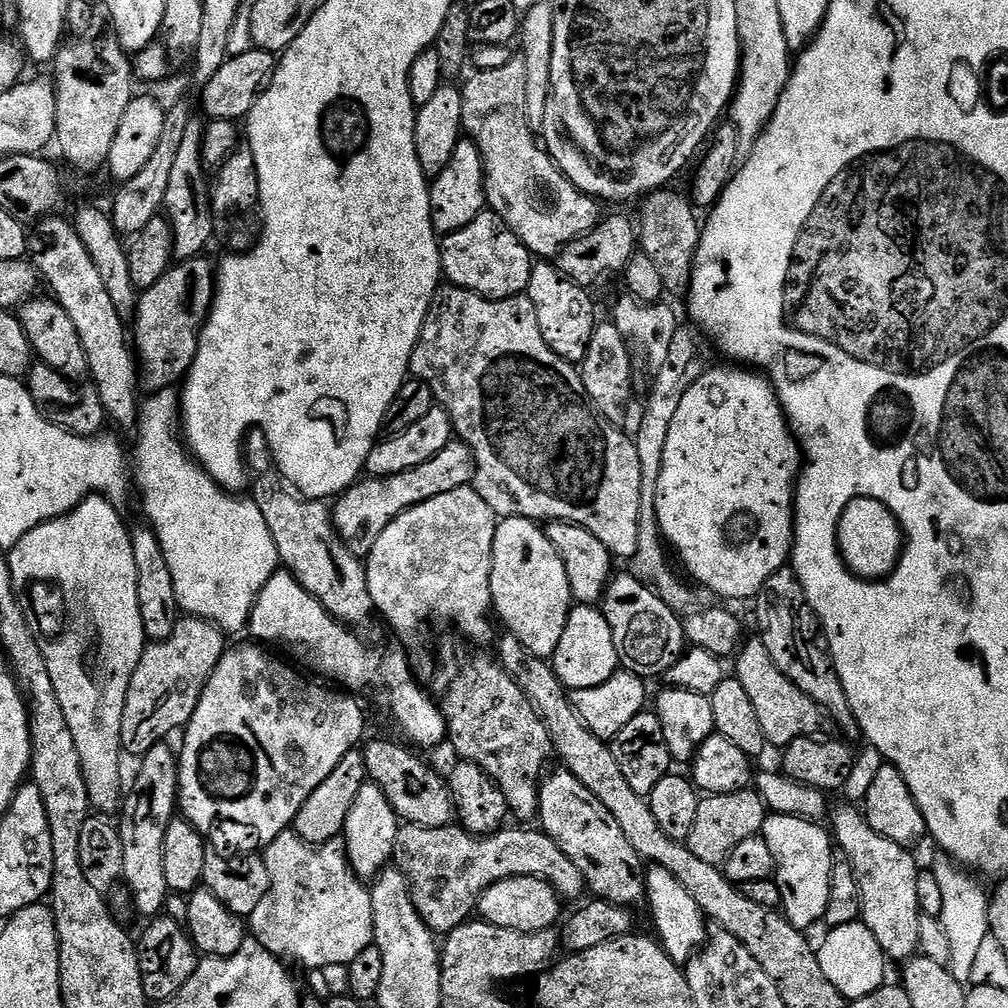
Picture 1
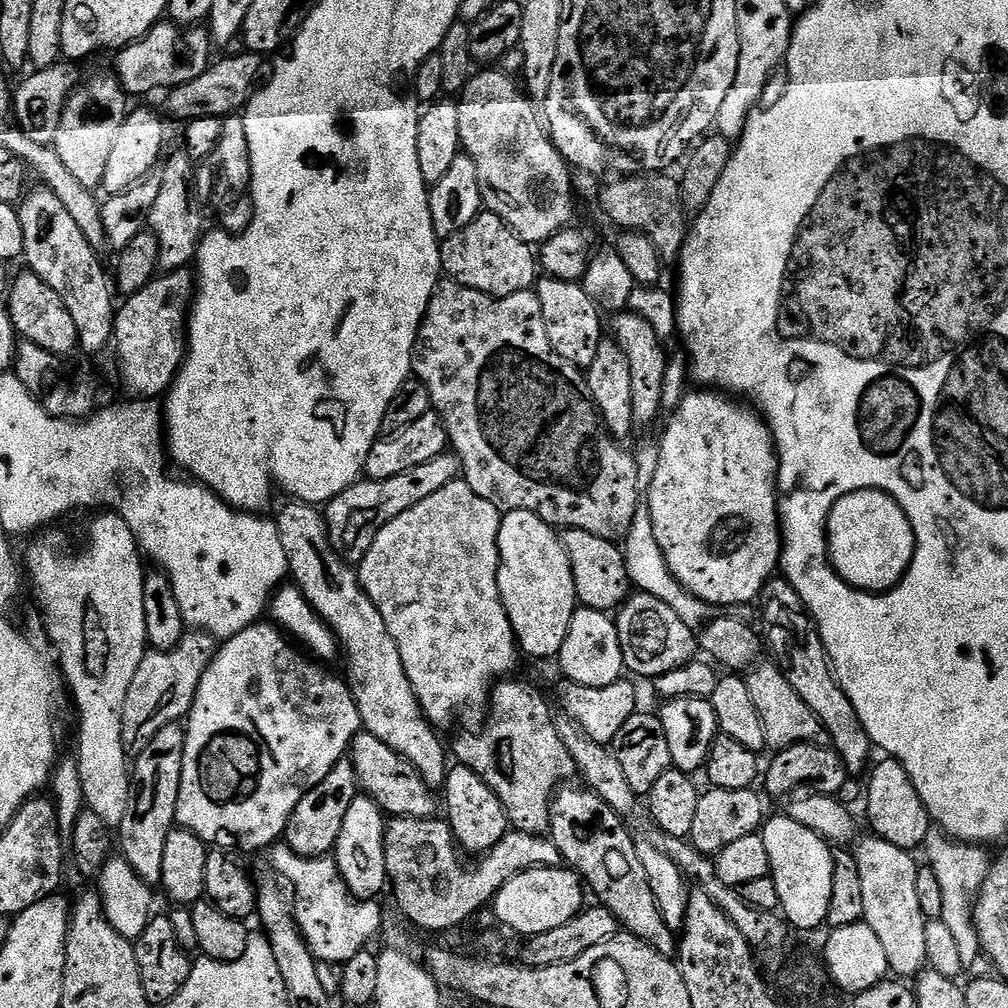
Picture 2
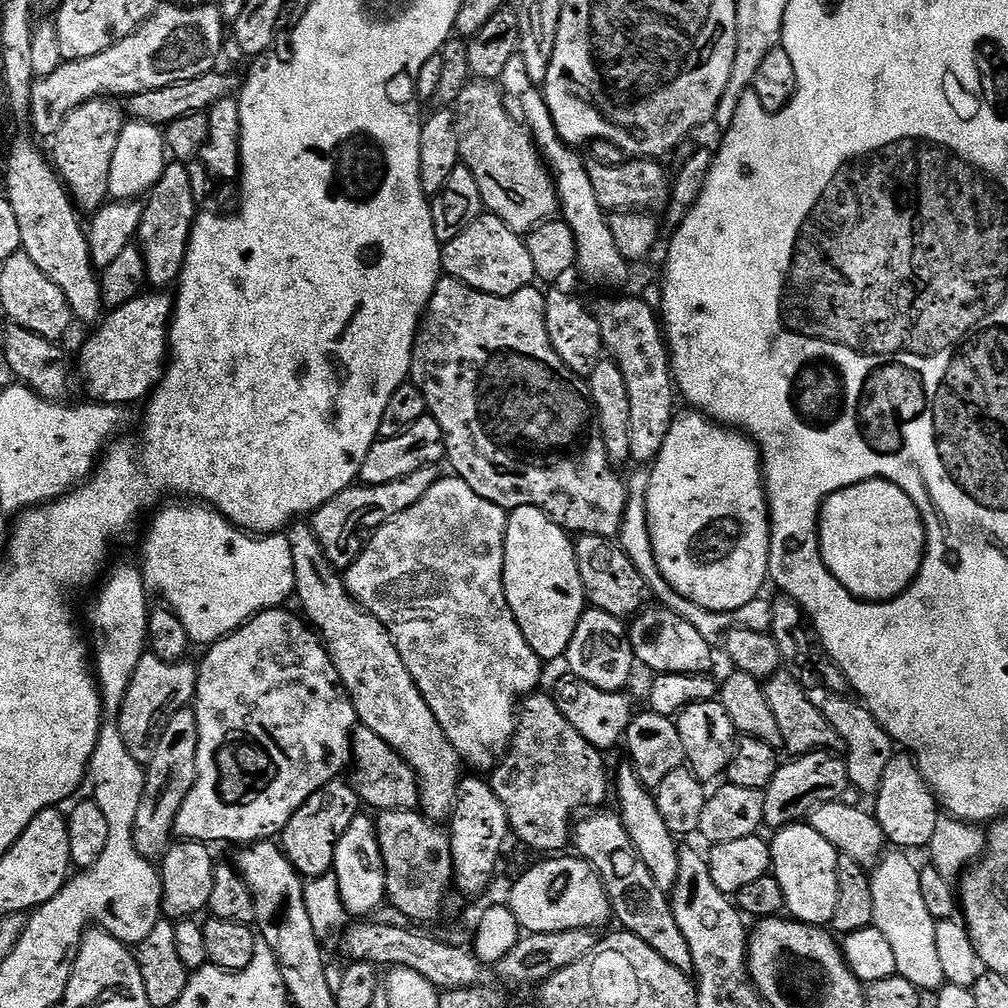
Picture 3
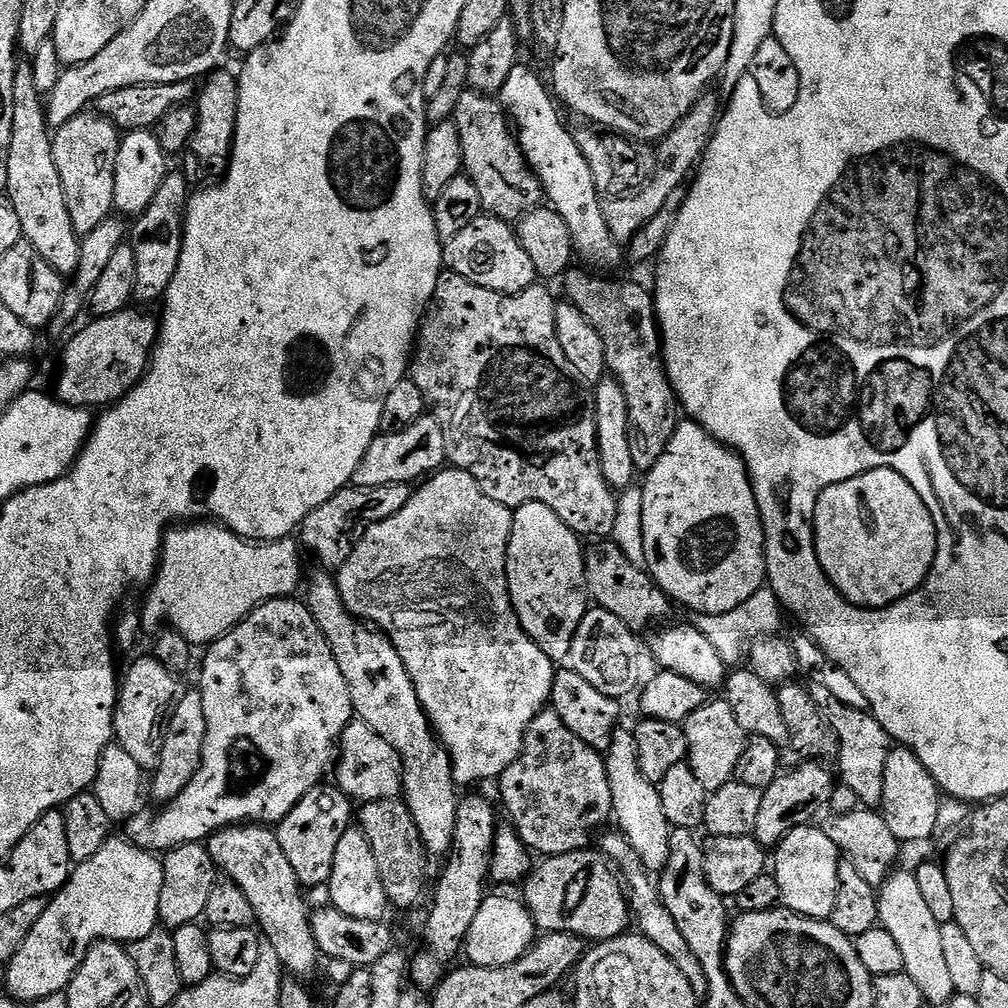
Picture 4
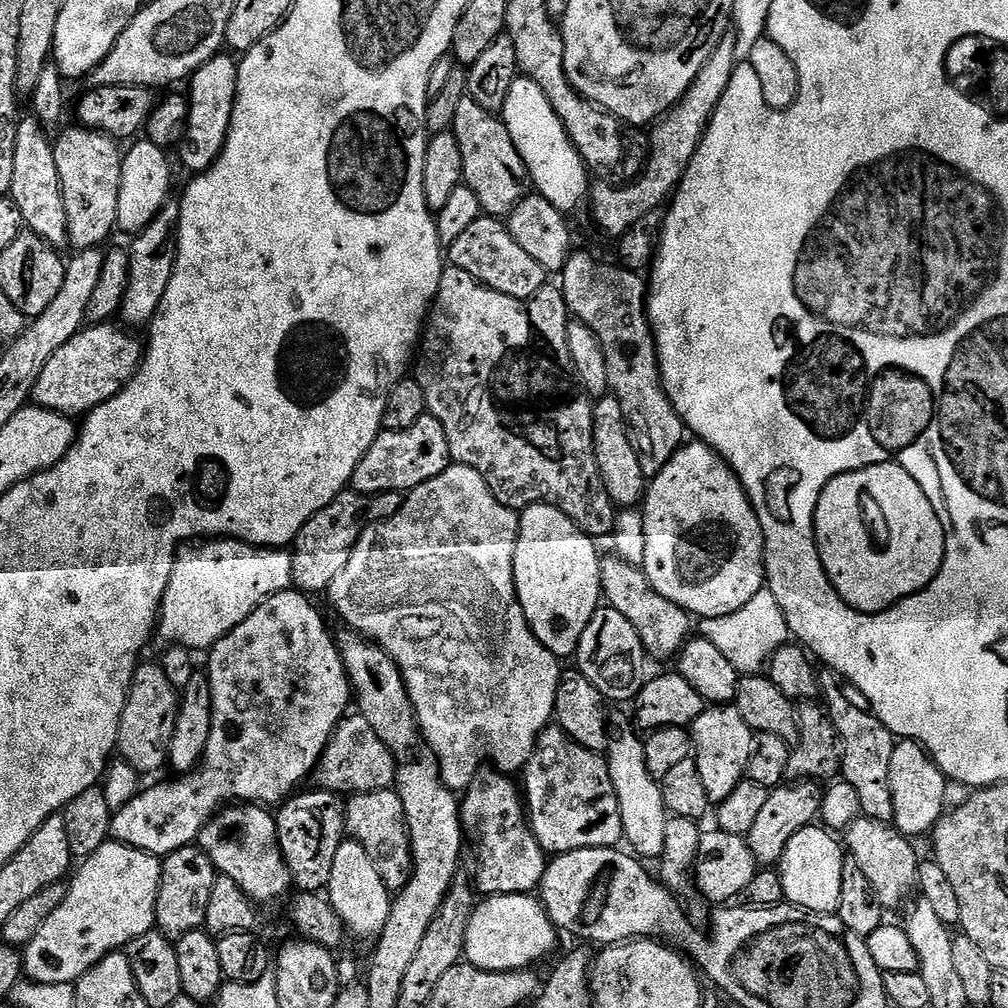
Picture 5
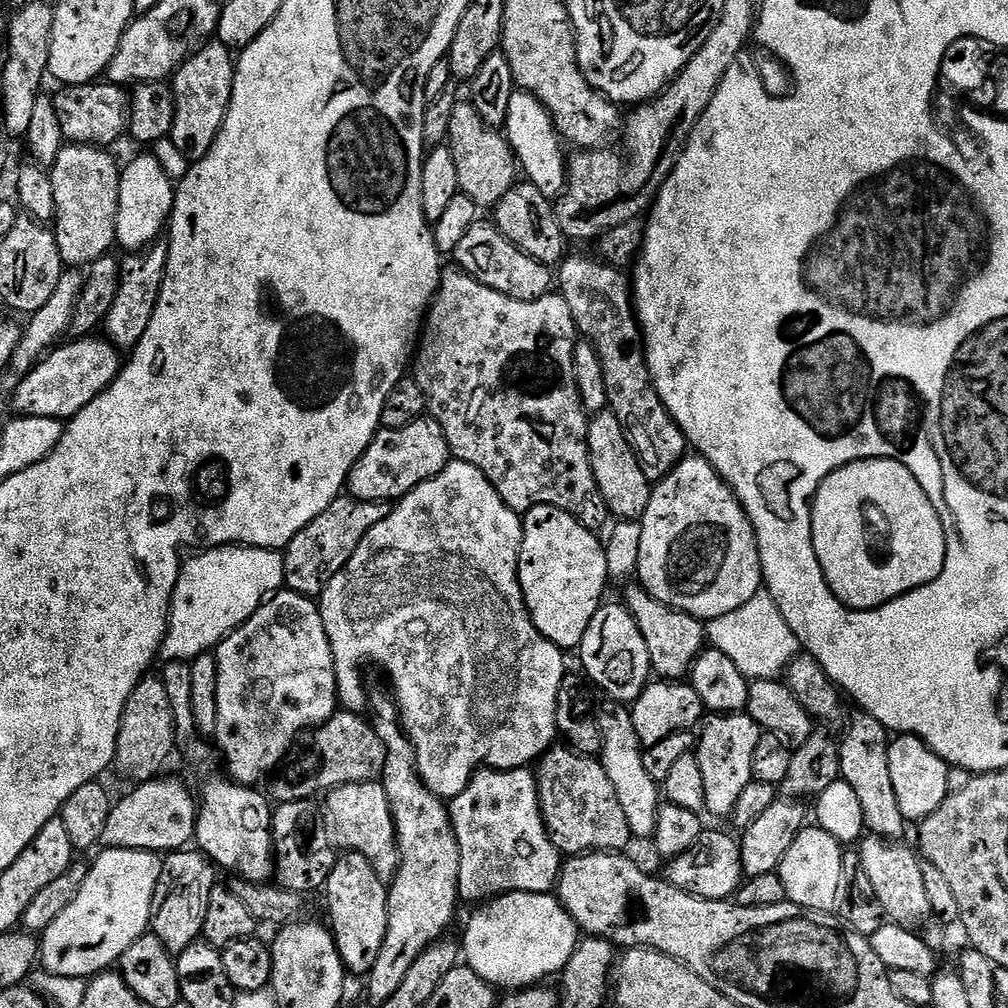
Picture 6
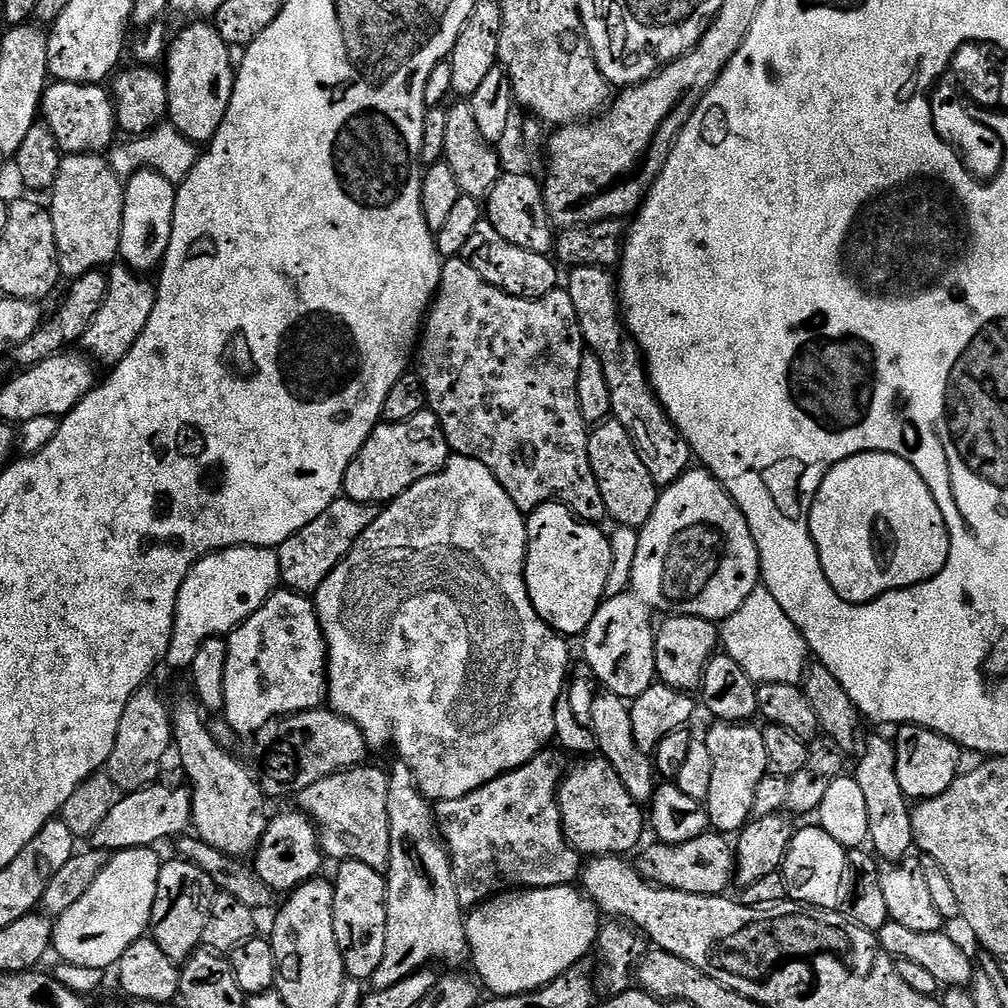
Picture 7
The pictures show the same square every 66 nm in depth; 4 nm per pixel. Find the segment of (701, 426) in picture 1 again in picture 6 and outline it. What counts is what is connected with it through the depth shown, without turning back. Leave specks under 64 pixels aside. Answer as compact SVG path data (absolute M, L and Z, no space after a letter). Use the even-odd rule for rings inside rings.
M689 455L666 479L653 487L640 529L642 546L638 546L636 559L638 580L648 593L663 604L707 622L722 618L722 614L730 614L730 610L738 610L738 606L746 606L746 602L761 591L760 547L750 518L744 513L731 486L703 456Z

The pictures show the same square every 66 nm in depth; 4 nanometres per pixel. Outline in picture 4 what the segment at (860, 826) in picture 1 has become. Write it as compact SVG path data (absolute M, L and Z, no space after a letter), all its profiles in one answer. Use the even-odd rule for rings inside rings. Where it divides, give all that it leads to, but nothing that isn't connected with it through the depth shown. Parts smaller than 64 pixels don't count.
M893 871L892 875L884 881L878 890L880 898L880 922L879 927L884 928L898 944L902 952L903 971L914 978L914 982L922 989L925 1001L929 1005L940 1004L946 1006L953 996L954 978L950 974L950 965L946 962L946 950L942 946L942 930L926 906L922 893L918 890L918 882L915 881L915 871Z

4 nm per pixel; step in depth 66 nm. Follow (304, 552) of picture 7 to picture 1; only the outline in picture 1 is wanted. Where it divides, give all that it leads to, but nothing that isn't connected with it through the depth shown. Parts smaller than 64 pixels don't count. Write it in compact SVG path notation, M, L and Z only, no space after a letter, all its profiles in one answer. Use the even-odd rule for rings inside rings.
M454 438L446 450L438 450L438 454L434 454L434 458L429 458L427 462L422 462L422 466L402 470L402 474L364 478L340 493L332 508L332 524L346 550L350 550L350 554L366 558L370 550L374 550L374 542L378 542L382 530L386 530L386 526L390 526L398 514L422 502L430 502L430 498L438 498L438 494L450 494L450 490L469 487L475 473L476 463L470 446L463 444L459 438Z

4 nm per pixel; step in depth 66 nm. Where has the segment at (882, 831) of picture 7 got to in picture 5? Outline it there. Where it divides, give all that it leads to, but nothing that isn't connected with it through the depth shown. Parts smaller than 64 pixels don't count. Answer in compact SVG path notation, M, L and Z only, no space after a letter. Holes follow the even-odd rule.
M836 688L828 692L826 711L844 742L844 757L840 767L843 783L854 786L861 813L871 820L894 821L894 794L890 790L890 758L894 758L897 737L893 736L891 730L878 717L873 716L867 707L859 708L858 705L851 704Z

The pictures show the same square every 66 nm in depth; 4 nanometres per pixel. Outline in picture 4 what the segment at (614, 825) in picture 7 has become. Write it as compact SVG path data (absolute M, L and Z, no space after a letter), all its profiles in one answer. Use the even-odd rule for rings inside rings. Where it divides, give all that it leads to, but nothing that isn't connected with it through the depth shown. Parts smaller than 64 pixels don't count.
M545 710L543 712L540 712L538 714L538 716L536 718L534 718L534 722L530 722L530 726L526 730L526 734L524 735L524 748L523 748L523 750L520 751L519 758L517 758L512 763L512 765L510 765L509 768L506 769L505 772L501 776L499 776L498 785L499 784L500 784L500 800L501 800L501 801L499 800L499 803L502 805L502 808L503 808L502 803L504 803L504 808L505 808L506 811L508 811L509 818L512 819L512 820L509 820L510 824L511 824L511 827L516 829L517 834L520 835L520 841L522 841L525 844L526 847L528 847L533 853L541 852L539 855L541 857L544 857L544 858L547 858L547 857L550 857L550 856L561 856L562 854L570 854L571 852L579 852L581 850L587 849L589 847L589 845L591 845L591 844L588 844L588 843L591 842L592 835L594 835L593 836L593 840L594 840L594 837L597 835L597 833L599 833L601 831L601 829L603 829L605 827L605 825L603 826L603 824L606 823L607 820L608 820L608 823L609 823L609 821L611 821L613 819L612 799L610 798L610 778L606 774L606 766L604 765L604 756L601 755L601 753L596 752L590 746L586 746L586 742L582 742L582 738L578 738L578 734L570 734L570 730L566 730L566 726L562 722L562 718L558 718L558 714L556 712L554 712L554 711L551 711L551 710Z

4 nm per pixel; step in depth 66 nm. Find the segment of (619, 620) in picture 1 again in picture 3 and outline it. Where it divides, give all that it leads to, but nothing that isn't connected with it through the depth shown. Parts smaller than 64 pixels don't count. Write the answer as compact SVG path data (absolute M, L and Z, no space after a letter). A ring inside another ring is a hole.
M663 606L645 607L636 613L634 619L627 625L628 641L632 647L632 655L641 665L652 671L652 674L665 672L687 672L689 674L704 674L712 664L713 645L690 622L678 618L669 608Z

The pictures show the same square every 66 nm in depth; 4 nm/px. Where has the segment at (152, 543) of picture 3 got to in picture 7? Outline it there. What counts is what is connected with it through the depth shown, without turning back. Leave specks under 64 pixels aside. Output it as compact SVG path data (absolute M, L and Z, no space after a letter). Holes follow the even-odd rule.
M223 548L220 552L201 558L189 570L176 599L176 621L172 627L166 664L172 668L191 669L195 655L206 641L212 637L227 637L233 628L239 628L251 618L280 587L279 551L270 548Z

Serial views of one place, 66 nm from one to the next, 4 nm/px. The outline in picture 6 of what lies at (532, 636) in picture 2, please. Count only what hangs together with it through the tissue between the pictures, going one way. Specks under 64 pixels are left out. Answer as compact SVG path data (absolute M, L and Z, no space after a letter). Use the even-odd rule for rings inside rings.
M532 510L522 520L522 594L530 618L534 626L538 626L540 633L561 650L576 650L579 649L594 614L602 607L604 587L610 583L604 544L595 531L587 529L568 512L549 511L548 532L539 532L536 523L540 520L540 514L539 511Z

